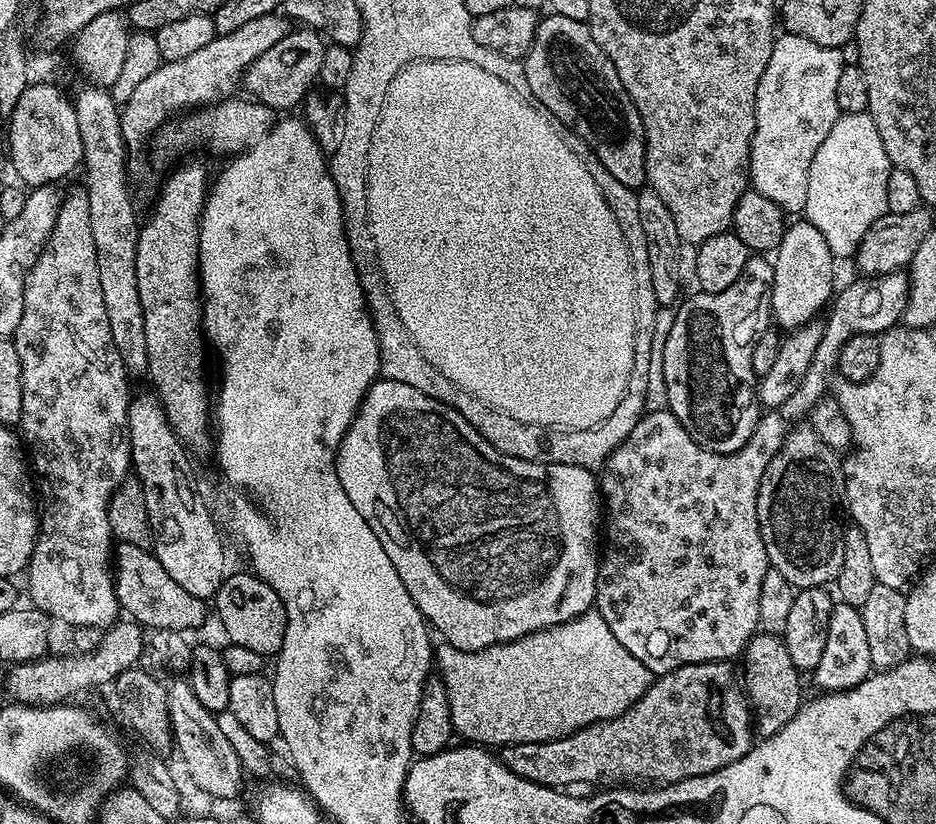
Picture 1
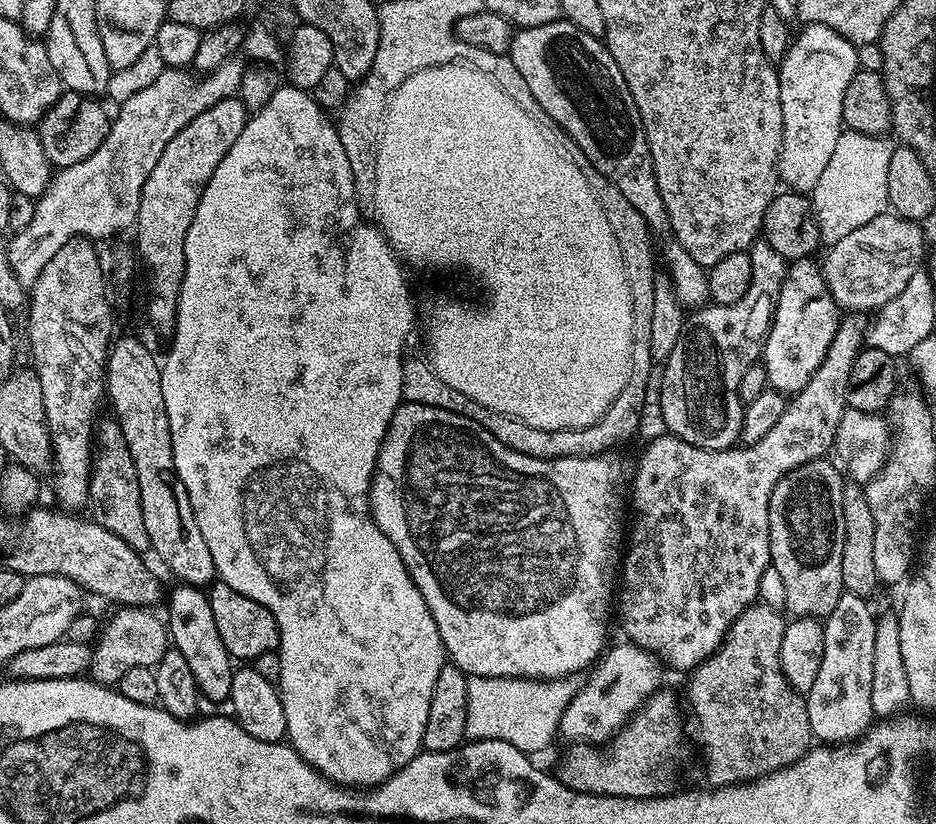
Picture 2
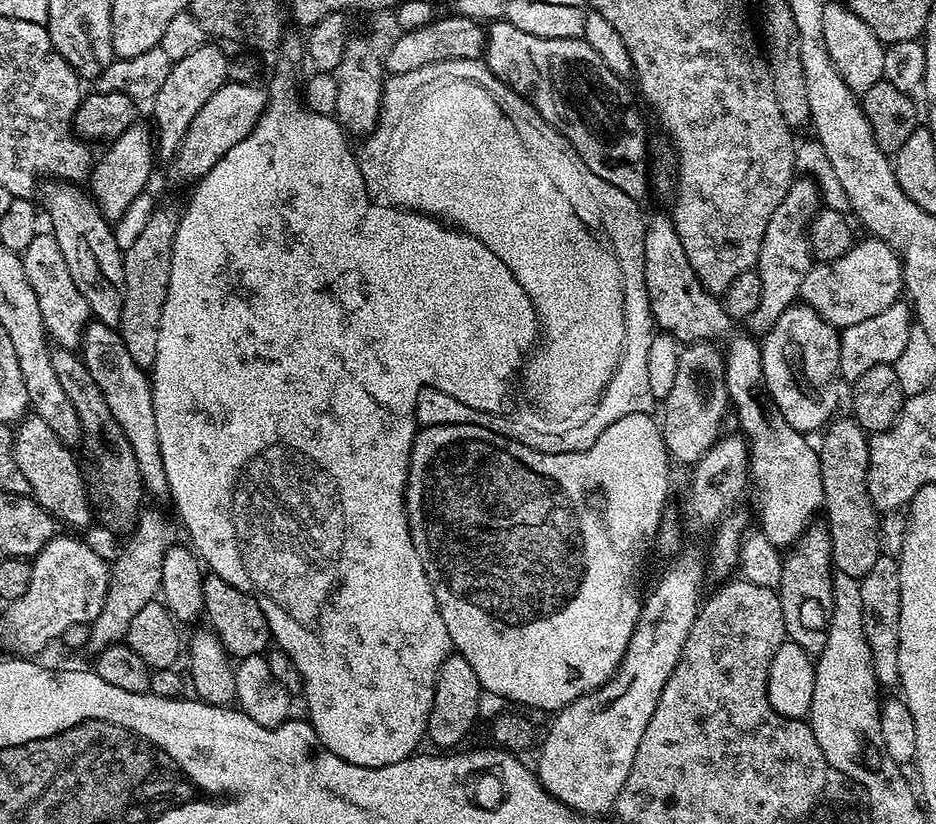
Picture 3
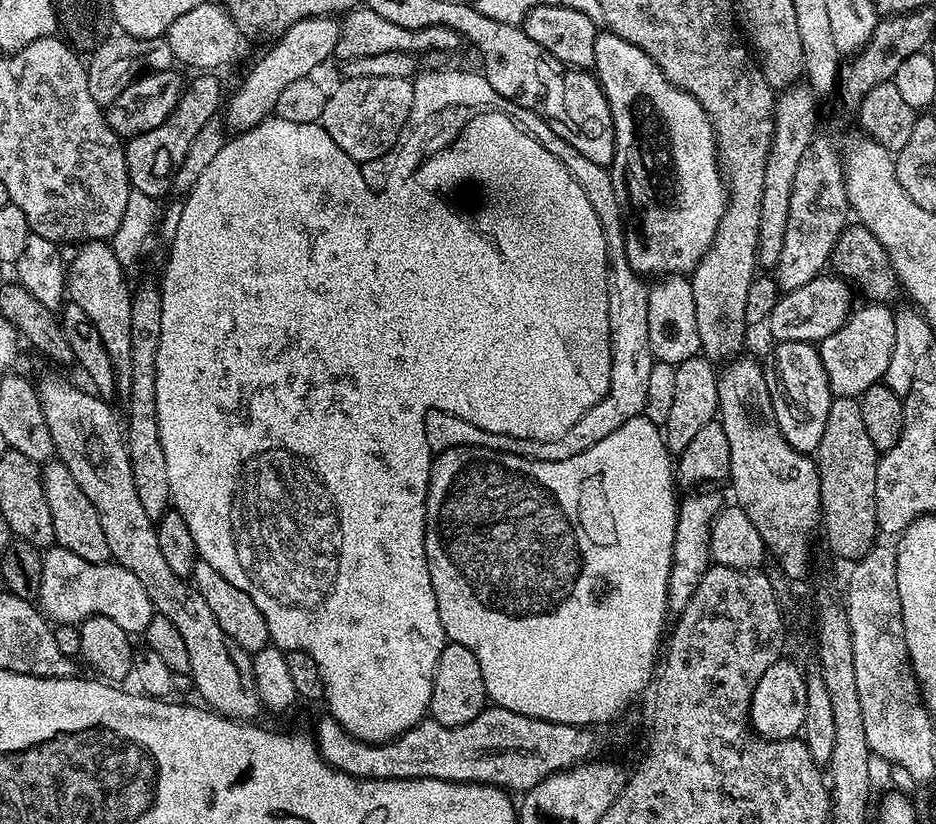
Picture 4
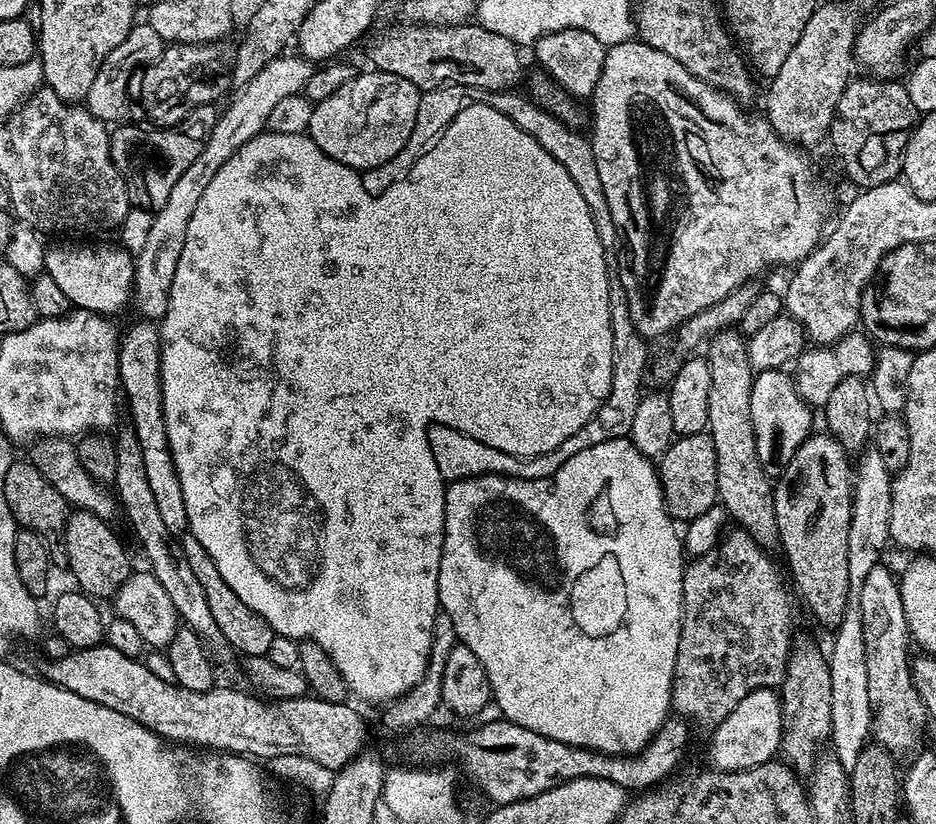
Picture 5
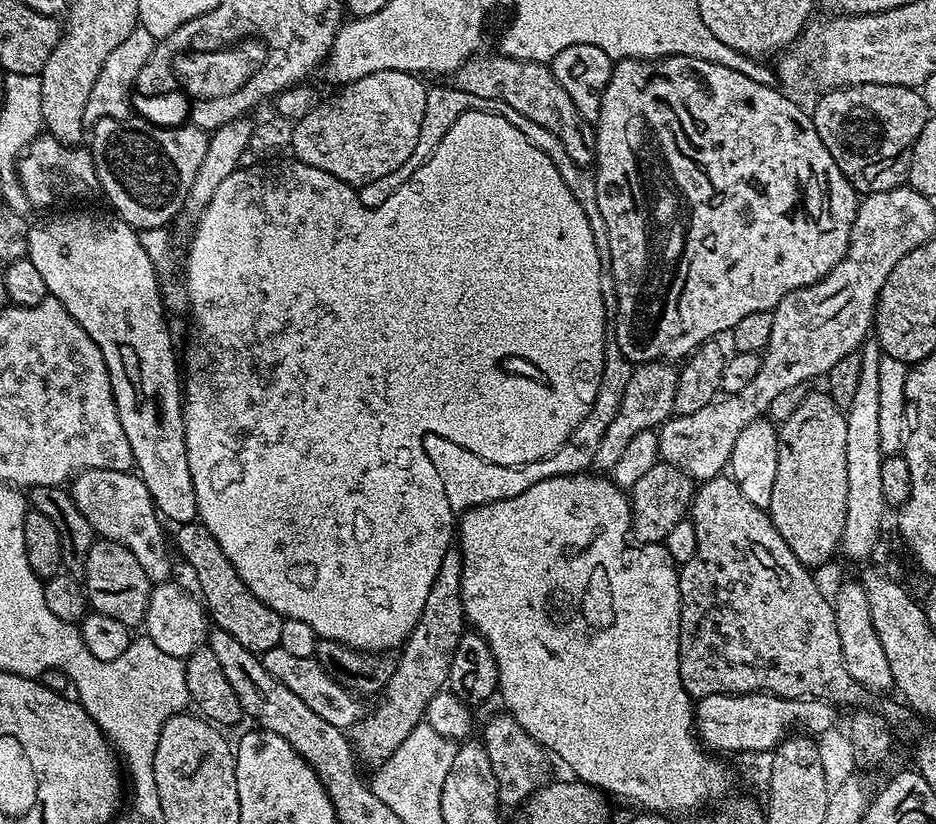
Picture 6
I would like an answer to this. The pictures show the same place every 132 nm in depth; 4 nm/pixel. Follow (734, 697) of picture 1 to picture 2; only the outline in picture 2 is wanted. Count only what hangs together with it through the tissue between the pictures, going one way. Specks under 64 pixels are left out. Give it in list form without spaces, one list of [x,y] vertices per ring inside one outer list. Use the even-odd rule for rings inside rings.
[[[667,690],[655,692],[629,718],[627,724],[612,737],[606,750],[597,750],[583,742],[572,742],[560,756],[554,775],[570,790],[589,792],[595,796],[622,798],[650,798],[666,796],[673,791],[676,763],[680,747],[686,740],[686,728],[680,725],[680,708],[676,696]],[[608,751],[608,752],[604,752]]]

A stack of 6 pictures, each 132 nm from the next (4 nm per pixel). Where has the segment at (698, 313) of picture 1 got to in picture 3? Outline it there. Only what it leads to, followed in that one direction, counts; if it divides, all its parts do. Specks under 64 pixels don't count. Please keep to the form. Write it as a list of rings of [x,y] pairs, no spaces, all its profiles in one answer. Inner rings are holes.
[[[796,178],[790,190],[786,190],[786,198],[782,198],[774,214],[770,214],[770,223],[766,226],[766,234],[762,234],[755,266],[755,271],[762,278],[762,298],[758,302],[758,310],[754,310],[754,314],[746,321],[747,327],[753,328],[753,333],[763,334],[771,330],[774,322],[782,318],[784,311],[797,303],[802,282],[814,263],[810,247],[810,225],[821,204],[815,182]],[[692,342],[681,347],[674,386],[662,401],[664,445],[675,463],[695,464],[722,435],[723,414],[730,408],[730,401],[724,381],[724,357],[716,346],[712,342]]]

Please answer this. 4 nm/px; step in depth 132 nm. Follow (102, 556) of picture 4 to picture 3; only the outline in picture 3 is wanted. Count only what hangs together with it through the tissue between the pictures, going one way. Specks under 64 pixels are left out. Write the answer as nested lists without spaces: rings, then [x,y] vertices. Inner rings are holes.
[[[35,414],[25,415],[24,419],[15,425],[14,458],[18,462],[18,470],[26,474],[26,482],[32,499],[37,504],[41,504],[61,525],[69,524],[72,528],[84,528],[91,520],[94,520],[94,509],[88,498],[88,486],[81,461],[78,456],[78,461],[76,461],[76,456],[72,452],[75,451],[61,442],[58,434],[54,434],[54,430],[50,430],[50,426],[46,426],[46,422],[42,422],[42,418],[38,418]]]

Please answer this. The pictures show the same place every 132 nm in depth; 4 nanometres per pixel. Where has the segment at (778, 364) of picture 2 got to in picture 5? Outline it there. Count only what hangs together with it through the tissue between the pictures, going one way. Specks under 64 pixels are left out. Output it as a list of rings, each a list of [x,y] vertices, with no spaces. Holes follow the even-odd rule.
[[[779,368],[766,370],[765,372],[755,373],[752,389],[750,390],[750,422],[754,426],[754,434],[756,435],[756,453],[760,459],[760,465],[765,470],[779,469],[788,463],[790,458],[794,458],[794,452],[798,450],[798,446],[802,446],[802,442],[813,431],[812,415],[813,409],[800,396],[800,391],[796,389],[796,381],[791,375],[787,376],[787,371]]]

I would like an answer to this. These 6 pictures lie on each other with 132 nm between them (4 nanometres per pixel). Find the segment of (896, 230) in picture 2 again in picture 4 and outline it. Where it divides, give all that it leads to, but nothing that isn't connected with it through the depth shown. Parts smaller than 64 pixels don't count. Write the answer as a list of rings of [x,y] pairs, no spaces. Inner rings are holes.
[[[835,274],[816,276],[806,286],[798,290],[784,292],[774,306],[766,321],[766,329],[773,336],[773,341],[806,342],[807,344],[825,340],[834,330],[838,330],[854,311],[852,304],[854,288],[848,280]]]

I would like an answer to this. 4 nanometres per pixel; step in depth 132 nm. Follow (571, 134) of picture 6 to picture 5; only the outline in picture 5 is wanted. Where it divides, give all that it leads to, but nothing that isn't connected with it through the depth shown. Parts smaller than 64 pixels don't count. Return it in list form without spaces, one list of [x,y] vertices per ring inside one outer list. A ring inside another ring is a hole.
[[[403,22],[396,24],[386,32],[371,37],[372,45],[368,48],[368,56],[372,59],[371,67],[378,72],[398,74],[398,78],[406,78],[406,82],[414,82],[421,92],[429,92],[442,86],[466,86],[487,92],[507,92],[523,81],[524,56],[520,53],[521,45],[510,38],[502,38],[502,34],[494,34],[494,30],[486,30],[478,22],[463,24],[422,24],[419,22]]]

